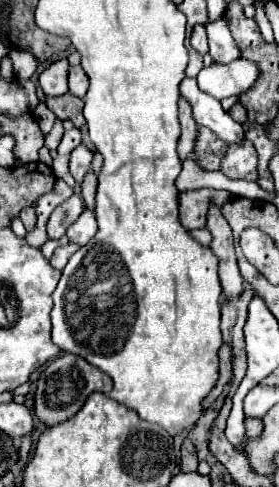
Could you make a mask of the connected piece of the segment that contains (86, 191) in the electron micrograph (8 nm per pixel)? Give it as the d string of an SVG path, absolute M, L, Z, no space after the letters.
M93 151L93 161L91 161L91 167L81 183L81 197L85 201L85 205L89 209L95 207L95 187L97 187L97 175L101 171L101 165L103 165L103 159L101 159L101 153L99 151Z

